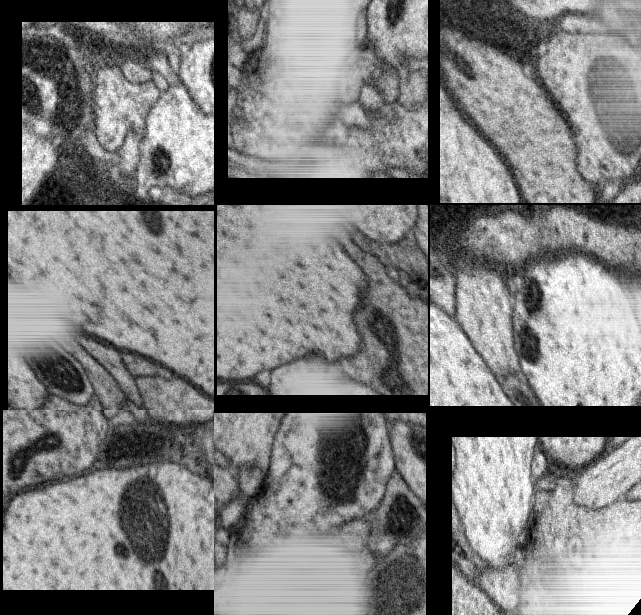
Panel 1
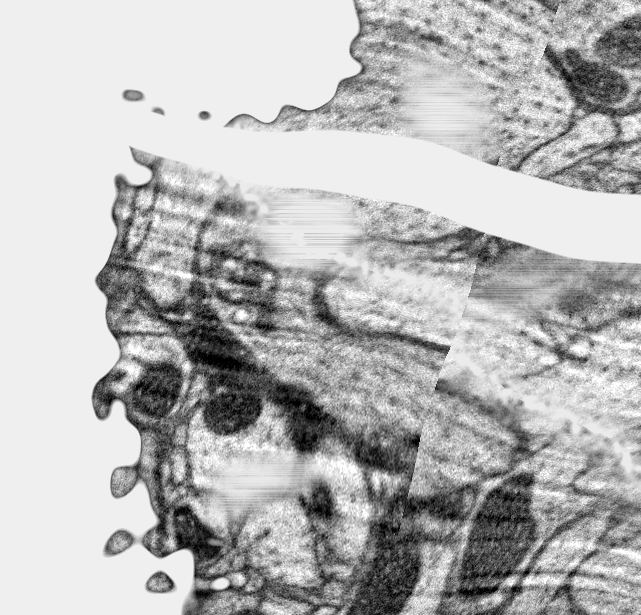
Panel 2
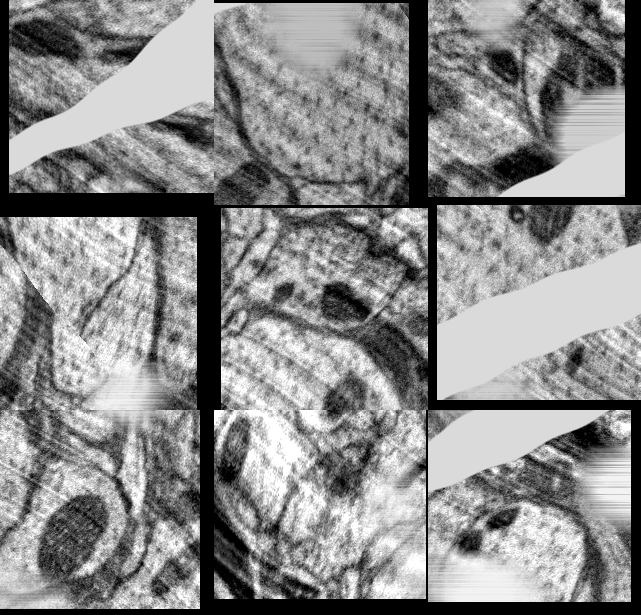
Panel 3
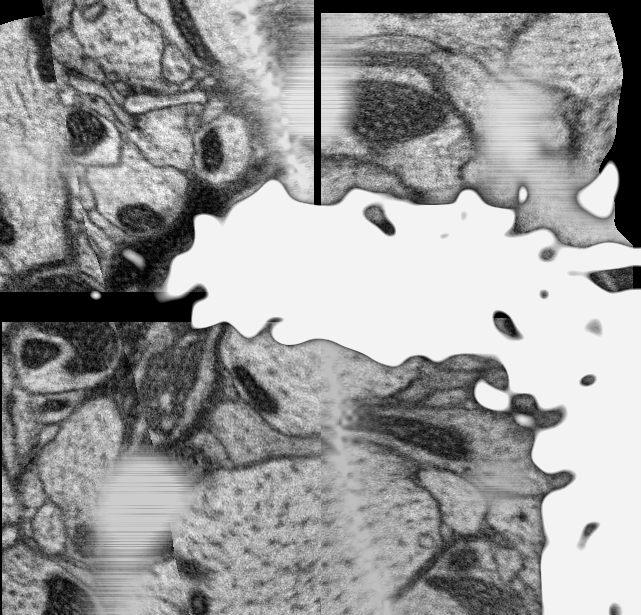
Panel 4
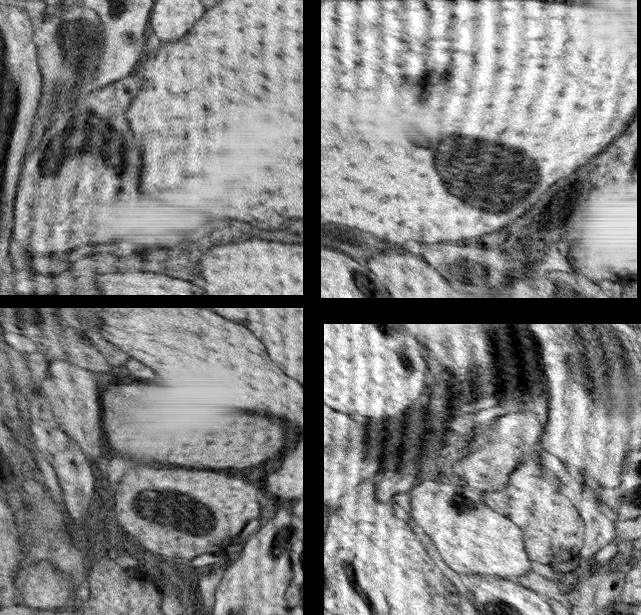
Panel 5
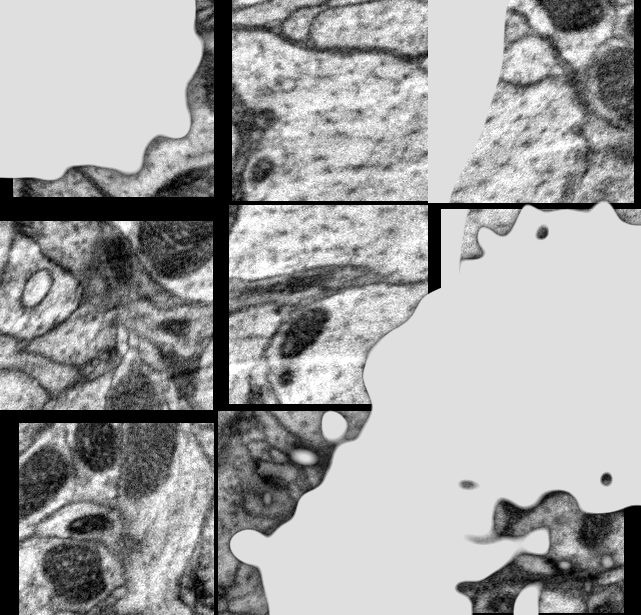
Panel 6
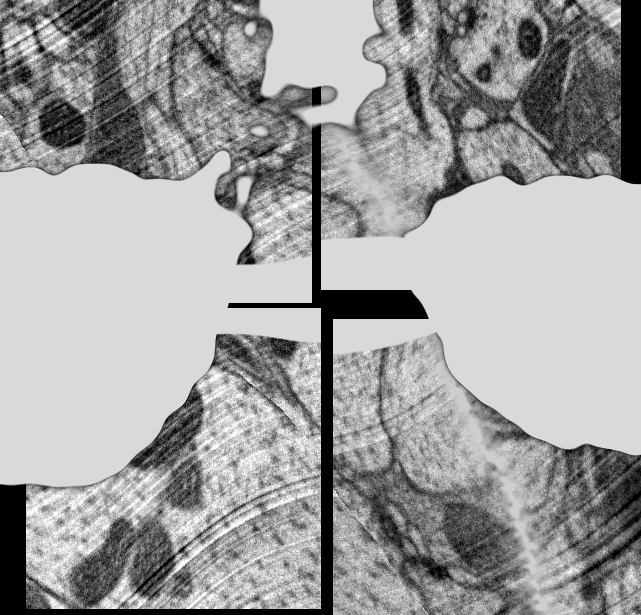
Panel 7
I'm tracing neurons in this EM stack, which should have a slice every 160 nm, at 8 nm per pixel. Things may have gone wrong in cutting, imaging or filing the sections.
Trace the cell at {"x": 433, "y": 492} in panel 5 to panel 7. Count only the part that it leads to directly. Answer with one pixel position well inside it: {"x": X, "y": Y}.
{"x": 257, "y": 56}

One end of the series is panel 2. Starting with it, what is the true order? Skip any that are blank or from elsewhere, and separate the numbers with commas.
2, 4, 3, 1, 5, 6, 7

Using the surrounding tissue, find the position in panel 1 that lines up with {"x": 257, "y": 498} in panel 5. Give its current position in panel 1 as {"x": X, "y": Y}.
{"x": 544, "y": 34}

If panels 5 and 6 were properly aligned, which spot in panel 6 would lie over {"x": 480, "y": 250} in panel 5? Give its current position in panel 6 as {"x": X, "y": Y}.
{"x": 192, "y": 308}

